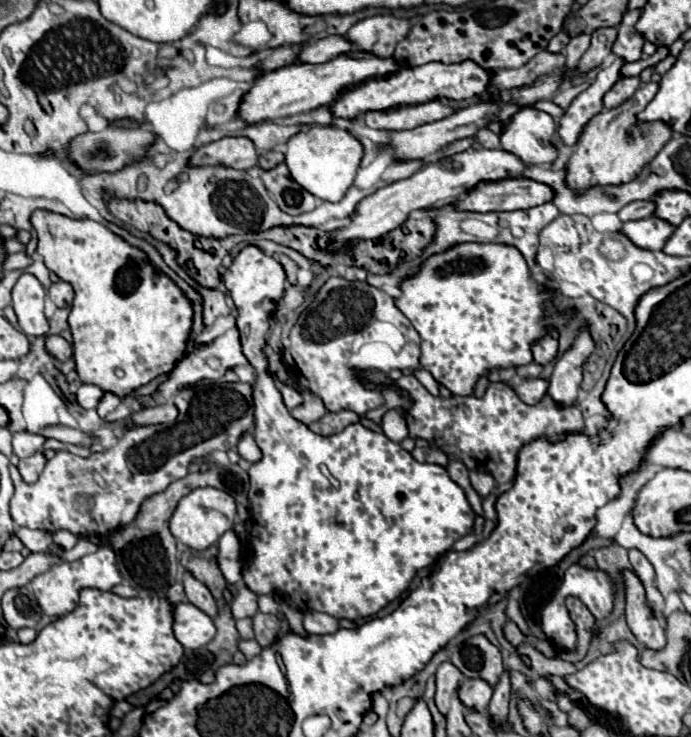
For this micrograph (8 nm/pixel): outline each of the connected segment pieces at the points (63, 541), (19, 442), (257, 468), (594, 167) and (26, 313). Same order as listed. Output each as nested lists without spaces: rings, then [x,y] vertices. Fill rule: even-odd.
[[[59,530],[59,532],[53,534],[53,540],[55,540],[55,544],[61,546],[63,550],[71,550],[71,548],[77,544],[79,536],[75,536],[73,532],[67,532],[67,530]]]
[[[15,432],[13,434],[13,452],[19,458],[27,458],[33,456],[35,452],[43,450],[43,442],[47,438],[41,434],[33,434],[33,432]]]
[[[247,246],[233,258],[233,264],[221,280],[239,312],[237,326],[241,330],[243,354],[257,370],[253,388],[257,430],[253,430],[253,434],[263,458],[249,468],[251,516],[247,520],[247,540],[253,548],[253,560],[243,568],[243,580],[255,594],[273,594],[273,590],[281,590],[301,612],[317,610],[347,620],[375,616],[409,590],[411,580],[421,568],[431,566],[443,552],[451,550],[455,540],[473,532],[475,512],[463,488],[449,478],[443,466],[419,464],[385,434],[373,432],[363,424],[349,424],[343,432],[327,438],[295,420],[267,374],[267,360],[263,354],[271,312],[285,292],[285,272],[281,264],[265,256],[259,248]],[[323,466],[339,482],[339,488],[329,484],[329,478],[321,470]]]
[[[647,82],[625,104],[603,110],[587,122],[587,128],[583,128],[583,132],[579,134],[575,152],[565,164],[565,184],[573,192],[585,192],[593,186],[619,186],[635,180],[643,166],[647,166],[655,158],[657,148],[671,140],[673,132],[663,122],[637,124],[637,114],[653,100],[655,92],[657,84]]]
[[[23,274],[13,288],[13,310],[19,320],[19,328],[27,336],[45,336],[49,322],[43,314],[45,290],[33,274]]]

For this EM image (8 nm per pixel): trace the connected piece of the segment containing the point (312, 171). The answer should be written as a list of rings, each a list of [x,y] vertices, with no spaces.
[[[309,126],[305,132],[299,132],[287,140],[287,152],[285,152],[285,164],[291,172],[291,178],[311,192],[313,196],[327,200],[327,202],[339,202],[347,188],[353,184],[357,168],[363,158],[363,146],[355,136],[351,136],[347,130],[335,128],[335,126]]]

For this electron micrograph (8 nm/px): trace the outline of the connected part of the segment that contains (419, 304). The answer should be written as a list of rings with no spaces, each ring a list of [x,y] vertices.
[[[457,244],[453,246],[451,250],[443,252],[443,254],[435,254],[431,256],[423,266],[421,266],[421,272],[407,278],[403,284],[401,284],[401,298],[395,300],[397,308],[405,314],[405,318],[413,324],[413,328],[419,332],[421,336],[421,368],[431,372],[431,376],[443,384],[451,394],[457,394],[457,396],[469,396],[473,394],[473,386],[477,382],[479,376],[487,374],[489,370],[493,368],[509,368],[509,366],[521,366],[521,364],[529,364],[533,360],[531,356],[531,342],[541,338],[545,334],[545,328],[547,326],[555,326],[559,328],[561,324],[565,324],[569,320],[569,316],[565,312],[561,312],[557,318],[545,318],[543,316],[543,302],[549,298],[549,294],[531,278],[529,270],[527,270],[527,264],[523,260],[523,256],[519,254],[519,250],[511,248],[511,246],[505,246],[505,244]]]

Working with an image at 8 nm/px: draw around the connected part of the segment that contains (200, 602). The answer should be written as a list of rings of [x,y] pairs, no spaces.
[[[187,570],[183,572],[183,588],[185,588],[185,596],[191,604],[201,608],[211,618],[217,614],[217,606],[215,606],[215,600],[211,596],[209,588],[203,582],[199,582],[197,578],[193,578],[191,572],[187,572]]]

